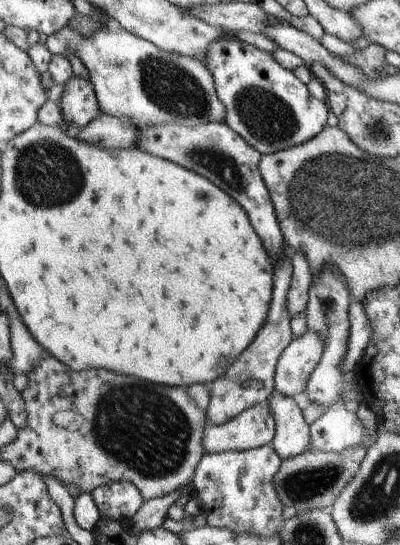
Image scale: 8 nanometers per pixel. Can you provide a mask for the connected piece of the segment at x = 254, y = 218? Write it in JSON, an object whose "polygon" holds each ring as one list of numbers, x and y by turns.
{"polygon":[[206,121,196,123,194,126,180,126,176,123,136,126,140,130,137,132,134,147,187,168,227,192,228,196,247,214,249,223,259,236,271,263,277,263,286,246,275,217,273,204,257,167,261,155,259,152,256,152,222,121]]}

